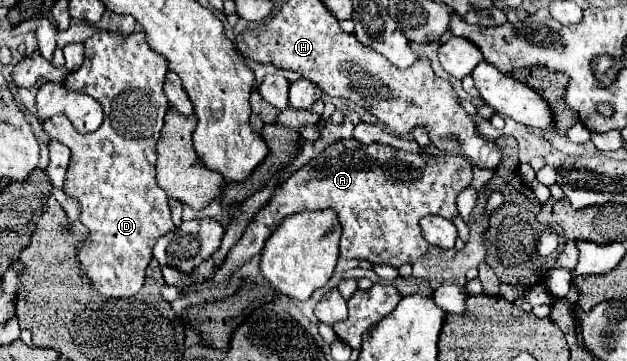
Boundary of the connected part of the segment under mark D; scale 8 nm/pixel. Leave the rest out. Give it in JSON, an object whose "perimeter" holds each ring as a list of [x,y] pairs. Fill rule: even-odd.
{"perimeter":[[[97,30],[91,38],[85,40],[85,60],[83,64],[69,72],[69,90],[83,92],[101,102],[105,120],[91,132],[81,136],[69,122],[67,116],[53,116],[43,122],[43,130],[53,138],[65,144],[71,150],[71,162],[67,170],[65,194],[75,198],[81,206],[79,222],[87,226],[89,236],[77,248],[77,264],[81,274],[89,284],[107,298],[127,298],[135,296],[145,280],[145,268],[153,258],[153,246],[163,236],[169,234],[175,226],[171,222],[171,212],[167,204],[167,194],[159,188],[155,180],[155,156],[157,156],[157,138],[163,128],[163,116],[169,108],[167,96],[163,94],[165,74],[169,70],[167,58],[155,54],[147,46],[147,38],[141,32],[131,34],[111,34],[109,30]]]}

